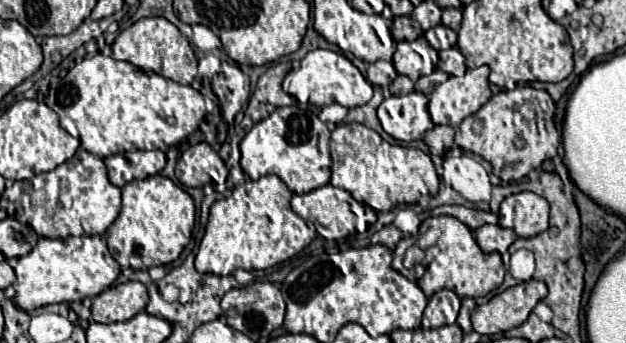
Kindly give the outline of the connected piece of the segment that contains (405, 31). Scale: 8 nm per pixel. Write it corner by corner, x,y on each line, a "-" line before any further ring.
407,16
394,17
390,31
396,42
411,42
422,35
420,30
413,27
410,17

